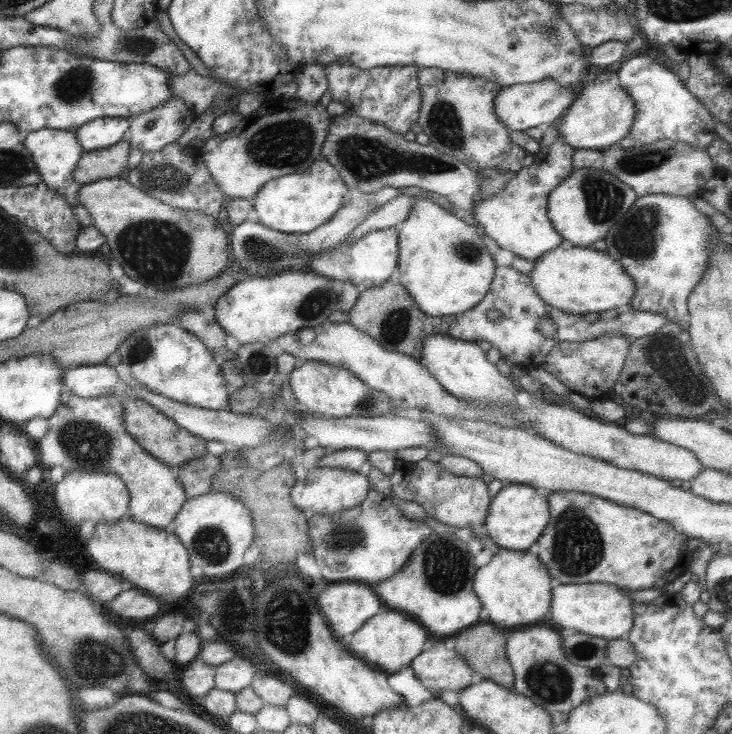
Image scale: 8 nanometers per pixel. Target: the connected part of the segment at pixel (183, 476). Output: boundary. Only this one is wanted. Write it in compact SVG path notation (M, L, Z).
M208 452L206 456L195 458L182 468L178 468L175 473L178 483L184 487L187 499L190 499L213 491L212 477L220 469L221 459Z

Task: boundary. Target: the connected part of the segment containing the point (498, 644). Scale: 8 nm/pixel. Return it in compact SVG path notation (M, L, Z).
M480 622L462 630L450 643L476 674L514 690L513 668L506 652L507 634L501 628Z

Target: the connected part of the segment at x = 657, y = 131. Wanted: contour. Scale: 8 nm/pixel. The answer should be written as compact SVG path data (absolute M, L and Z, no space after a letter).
M646 52L635 53L615 67L620 86L635 104L635 117L630 136L635 145L648 145L660 140L687 143L708 148L716 141L716 126L710 111L685 87L675 69L661 60L652 60Z

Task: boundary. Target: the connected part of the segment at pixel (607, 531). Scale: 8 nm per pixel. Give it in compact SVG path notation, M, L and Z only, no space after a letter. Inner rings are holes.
M574 492L550 493L550 495L546 496L546 500L548 500L548 510L550 510L550 521L548 521L548 526L537 541L540 547L538 558L540 562L546 565L555 584L606 582L618 586L628 593L634 590L648 590L648 588L661 588L664 590L665 586L675 578L678 578L678 576L681 576L688 569L690 562L692 562L692 552L688 548L689 539L680 534L670 523L653 518L650 514L643 511L624 507L605 498L598 498L595 495Z

